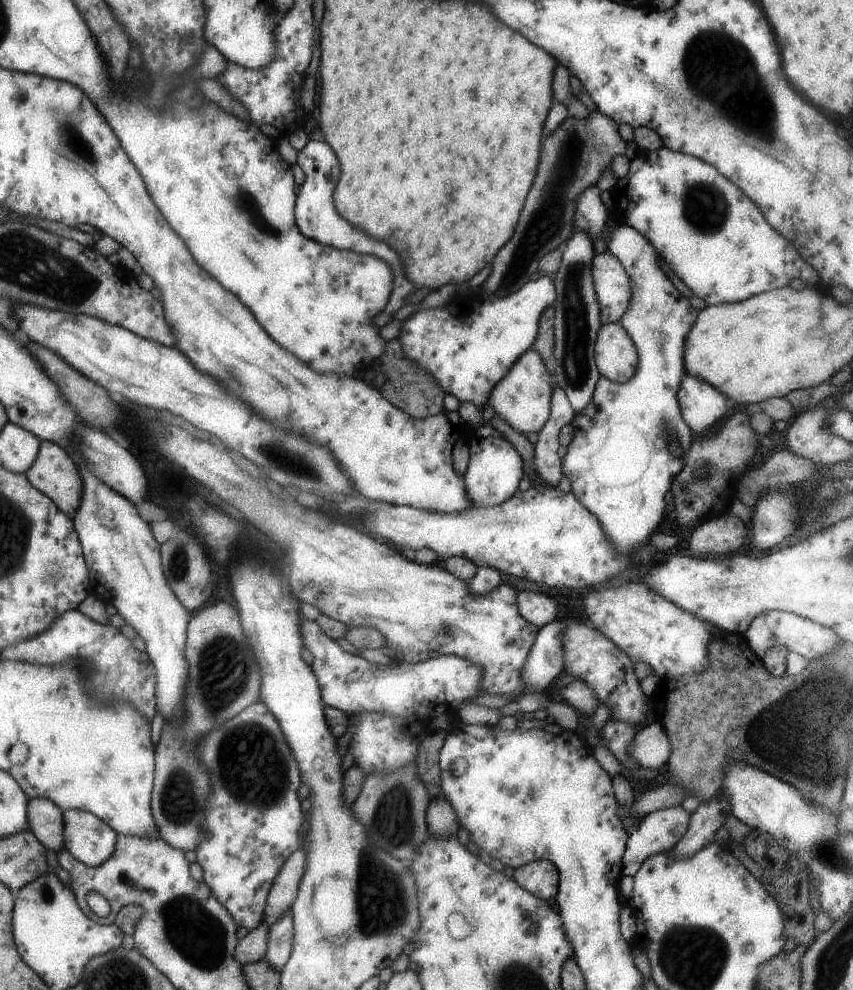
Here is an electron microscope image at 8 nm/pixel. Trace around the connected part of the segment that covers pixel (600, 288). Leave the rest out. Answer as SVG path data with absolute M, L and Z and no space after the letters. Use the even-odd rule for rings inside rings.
M604 250L591 258L591 282L601 324L619 322L627 310L631 287L619 260Z

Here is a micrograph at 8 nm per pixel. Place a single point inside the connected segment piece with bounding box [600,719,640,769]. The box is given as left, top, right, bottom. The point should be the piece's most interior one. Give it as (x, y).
(615, 735)

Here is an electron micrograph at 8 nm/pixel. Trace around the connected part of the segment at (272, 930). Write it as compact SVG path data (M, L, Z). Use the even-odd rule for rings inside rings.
M285 912L273 926L268 926L268 936L265 954L263 954L267 966L273 970L280 970L289 959L293 937L291 912Z

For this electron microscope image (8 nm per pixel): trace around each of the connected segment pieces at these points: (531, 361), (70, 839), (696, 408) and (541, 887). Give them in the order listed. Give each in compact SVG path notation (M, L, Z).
M531 348L525 350L491 388L491 394L484 405L491 406L493 411L503 419L517 433L527 436L529 433L539 433L549 417L551 390L553 390L554 376L550 371L551 364L546 364L539 354Z
M78 809L63 811L62 824L63 847L84 866L99 866L115 850L117 834L89 812Z
M684 372L677 390L677 406L687 427L699 434L713 426L725 412L723 394L711 384Z
M545 860L518 865L513 871L512 880L529 894L545 901L554 898L558 892L558 871Z

